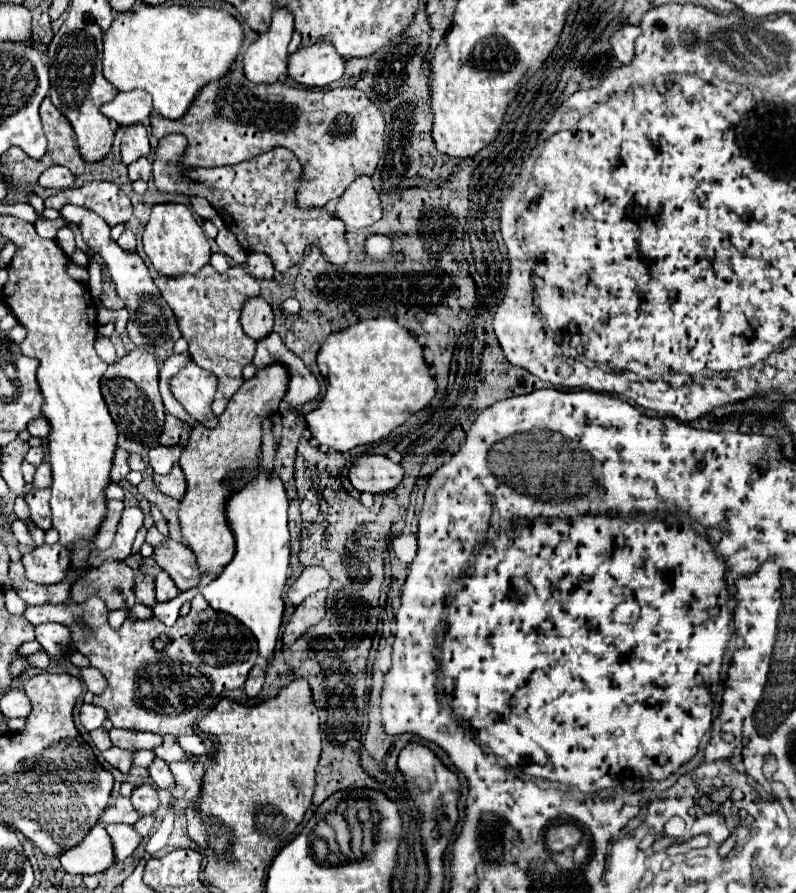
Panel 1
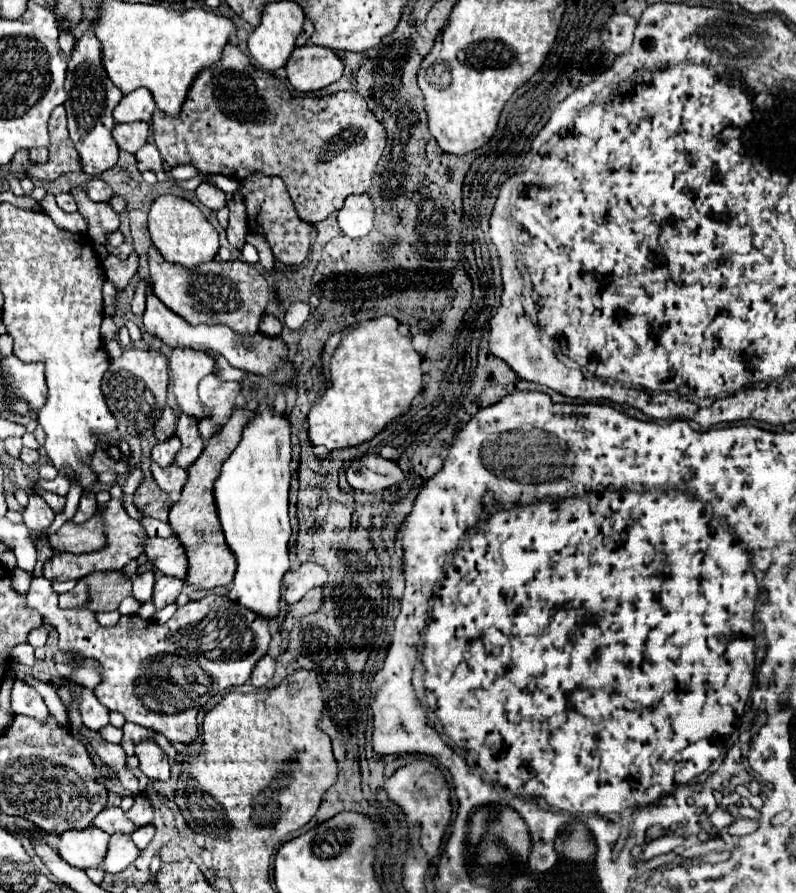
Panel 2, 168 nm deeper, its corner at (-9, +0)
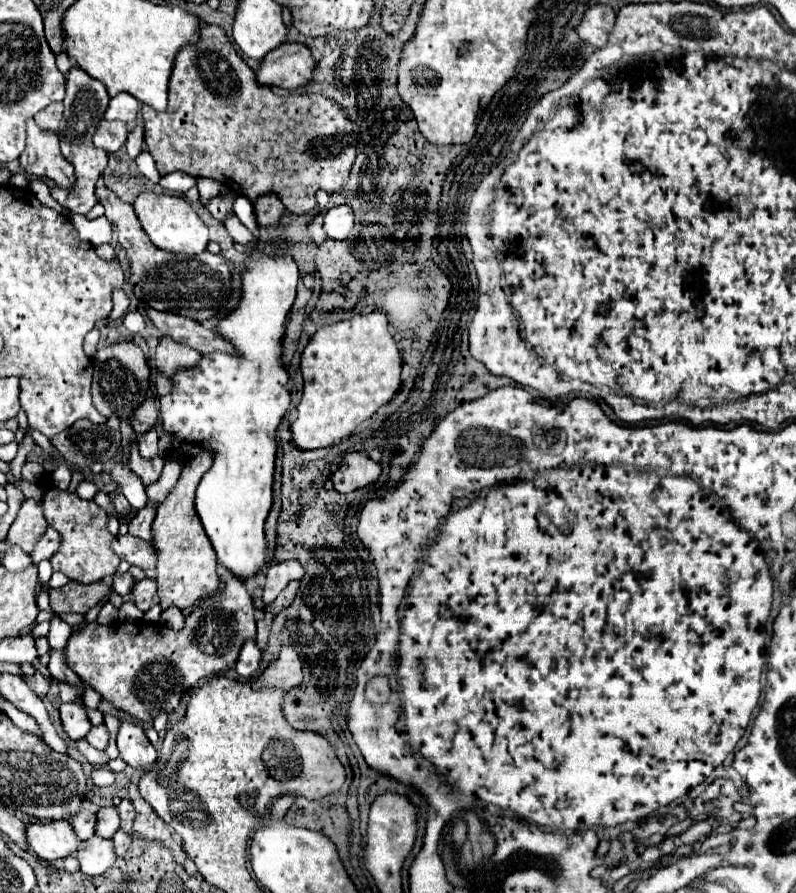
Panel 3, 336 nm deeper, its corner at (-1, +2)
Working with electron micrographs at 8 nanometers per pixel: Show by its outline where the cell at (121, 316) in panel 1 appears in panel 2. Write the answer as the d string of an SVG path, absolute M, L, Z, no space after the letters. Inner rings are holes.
M139 276L139 284L135 288L135 296L133 296L133 302L131 302L131 312L135 316L141 316L145 312L145 292L147 292L147 284L149 280Z

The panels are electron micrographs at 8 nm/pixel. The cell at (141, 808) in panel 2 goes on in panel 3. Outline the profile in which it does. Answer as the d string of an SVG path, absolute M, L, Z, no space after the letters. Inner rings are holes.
M109 806L109 808L99 808L97 810L97 834L103 836L103 838L113 838L113 834L119 830L119 824L121 824L121 818L119 818L119 812L117 808Z

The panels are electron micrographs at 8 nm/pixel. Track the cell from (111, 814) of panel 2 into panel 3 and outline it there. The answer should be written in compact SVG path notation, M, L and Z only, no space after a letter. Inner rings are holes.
M81 810L81 814L77 814L71 824L75 826L75 832L81 840L87 840L95 834L95 826L97 826L97 812L91 810Z

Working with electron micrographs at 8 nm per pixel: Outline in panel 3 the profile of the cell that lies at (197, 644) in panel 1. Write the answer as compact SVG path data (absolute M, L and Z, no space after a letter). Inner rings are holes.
M231 580L223 592L209 596L209 602L195 606L187 616L181 630L167 628L163 624L147 624L143 620L137 622L117 622L117 624L97 624L89 622L75 630L67 640L63 650L67 666L93 690L101 694L103 700L113 704L117 710L127 712L139 722L147 722L157 718L161 712L175 712L185 696L197 682L211 680L213 676L229 672L229 668L237 662L237 656L247 640L257 638L257 624L255 624L255 608L253 598L245 590L241 582Z

